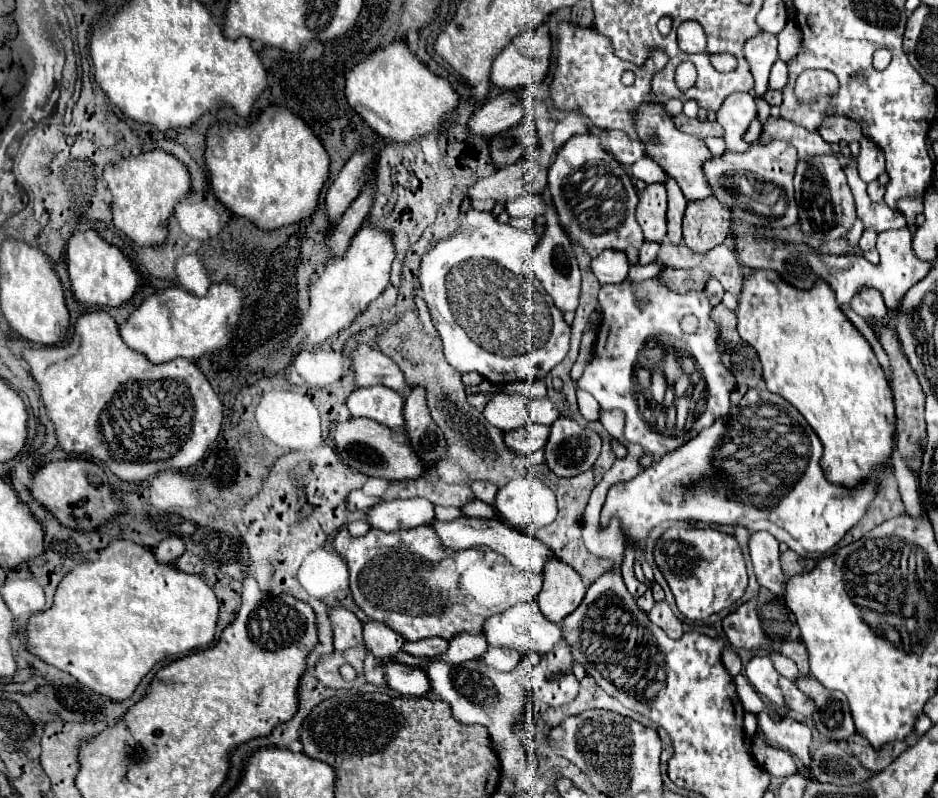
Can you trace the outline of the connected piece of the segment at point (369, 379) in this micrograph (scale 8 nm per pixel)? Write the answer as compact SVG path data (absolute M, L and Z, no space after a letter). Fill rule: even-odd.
M360 344L354 350L352 366L356 372L358 386L382 384L390 390L396 390L398 394L406 392L406 380L404 380L402 370L382 352L376 352L376 350L368 348L366 344Z

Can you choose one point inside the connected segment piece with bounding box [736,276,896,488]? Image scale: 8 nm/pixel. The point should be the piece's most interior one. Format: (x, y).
(812, 356)

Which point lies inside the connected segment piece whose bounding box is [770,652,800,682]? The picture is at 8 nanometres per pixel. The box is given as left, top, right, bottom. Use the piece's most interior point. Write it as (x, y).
(785, 666)

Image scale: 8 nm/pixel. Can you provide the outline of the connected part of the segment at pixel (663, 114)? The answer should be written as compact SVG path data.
M646 102L646 104L638 106L638 110L634 110L634 114L636 114L634 128L636 128L640 142L646 148L646 156L650 156L656 164L660 164L678 182L686 200L708 198L708 194L712 194L712 190L710 190L710 184L708 184L702 168L704 168L704 162L712 158L712 152L708 150L704 140L694 138L690 134L682 134L674 126L672 116L664 110L664 106L660 102Z

